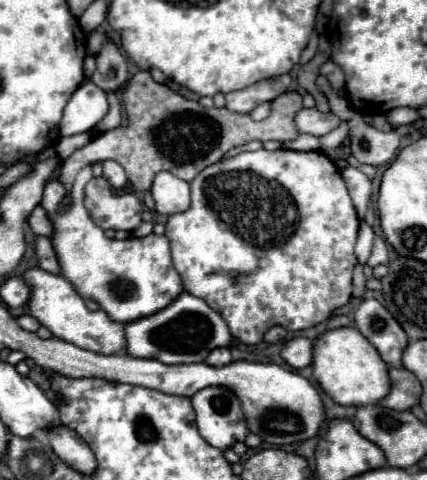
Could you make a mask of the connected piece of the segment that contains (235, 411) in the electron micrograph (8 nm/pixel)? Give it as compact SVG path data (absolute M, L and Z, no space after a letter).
M201 389L191 397L191 403L197 419L197 429L209 445L225 451L233 447L233 443L243 441L249 433L239 399L229 389Z

